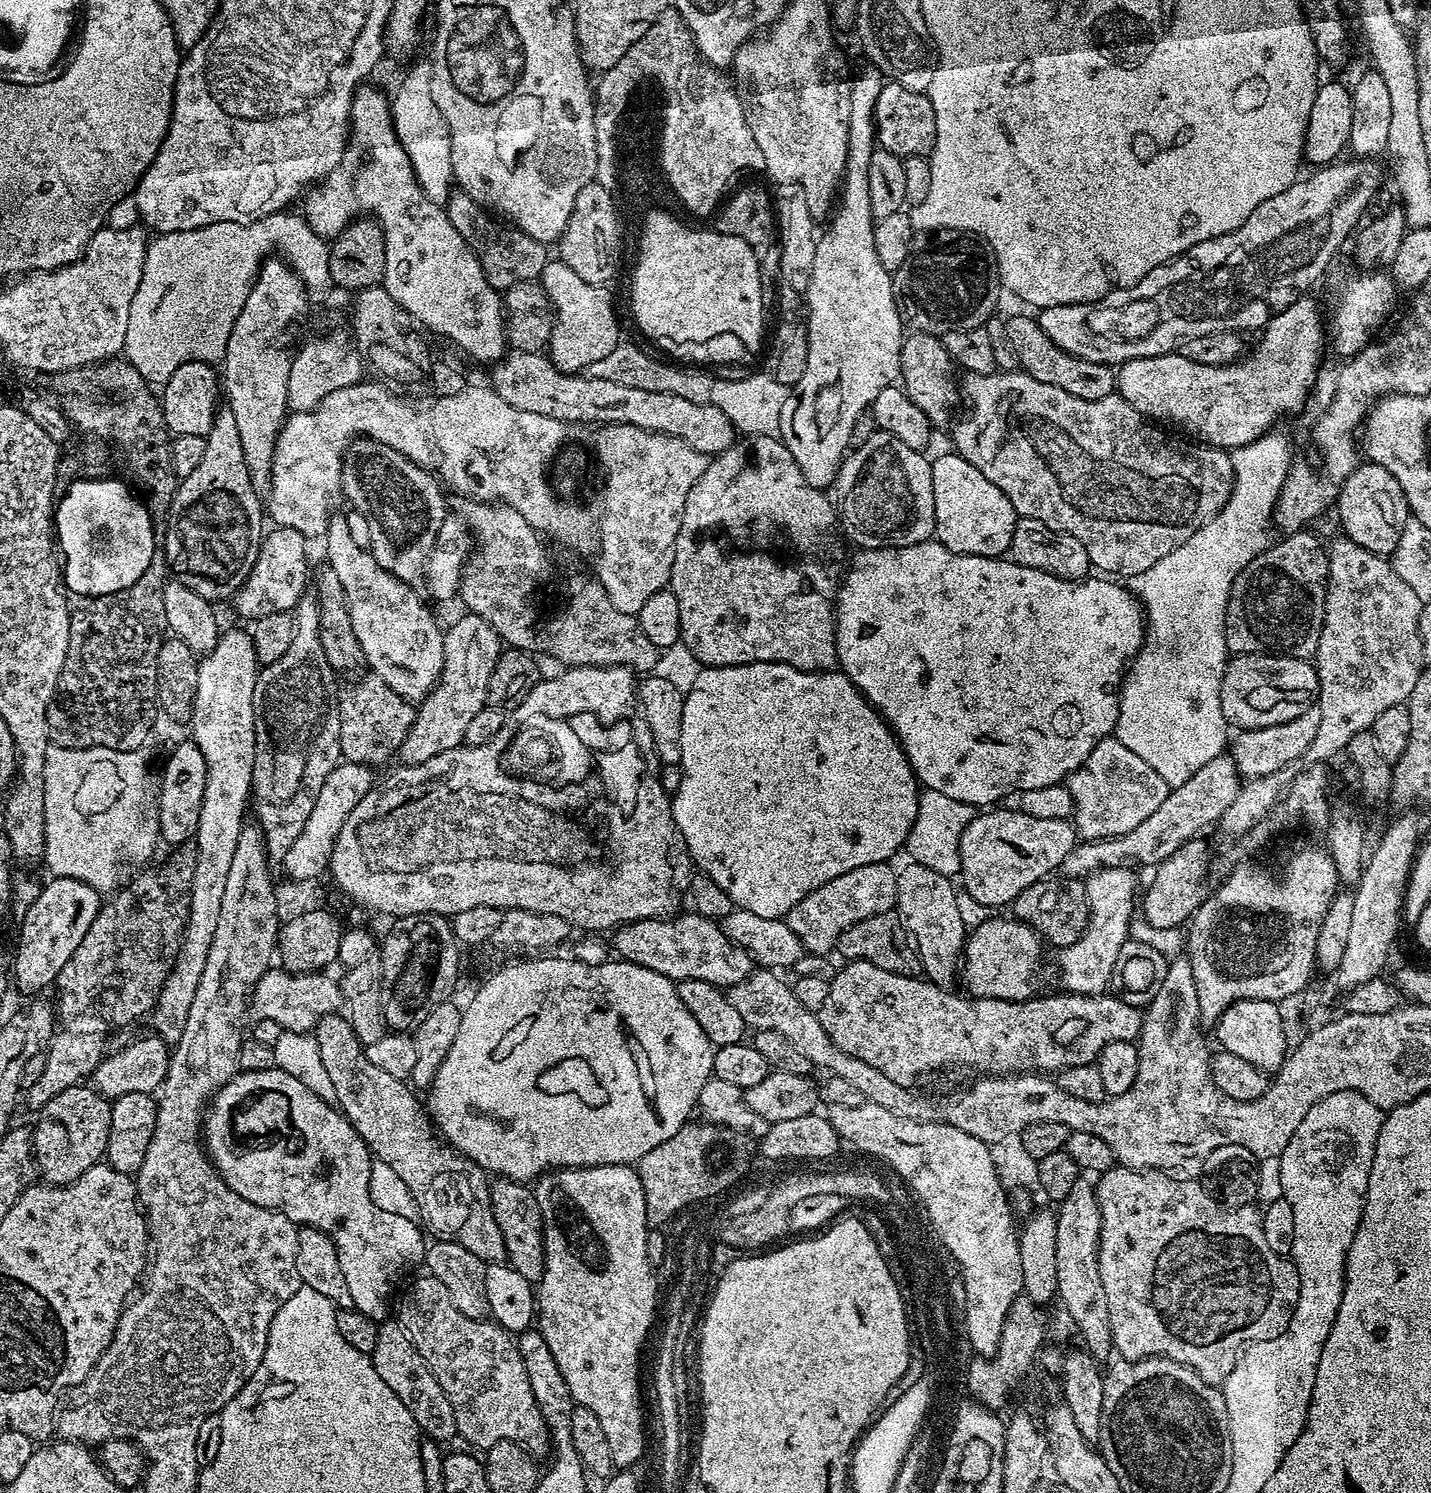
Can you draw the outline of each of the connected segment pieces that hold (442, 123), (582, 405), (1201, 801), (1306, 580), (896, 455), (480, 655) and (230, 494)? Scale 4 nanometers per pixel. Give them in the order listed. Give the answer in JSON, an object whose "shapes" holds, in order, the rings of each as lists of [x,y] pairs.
{"shapes":[[[[424,60],[413,66],[408,76],[402,81],[395,94],[392,94],[392,120],[407,156],[414,166],[416,181],[428,200],[445,203],[452,192],[454,177],[452,174],[453,158],[450,146],[449,127],[442,115],[442,110],[434,103],[432,90],[433,66]]],[[[512,350],[495,361],[491,368],[490,386],[502,398],[506,398],[506,402],[510,402],[514,410],[530,410],[530,414],[546,414],[546,418],[563,420],[572,426],[580,423],[592,424],[591,426],[629,424],[647,432],[661,432],[667,436],[682,438],[682,442],[694,446],[694,450],[706,454],[709,458],[719,456],[738,439],[738,431],[730,422],[730,418],[726,418],[726,414],[722,414],[722,410],[718,410],[718,406],[714,406],[711,402],[699,404],[690,402],[687,398],[678,398],[678,394],[662,394],[658,390],[638,390],[634,386],[618,386],[614,382],[590,378],[586,374],[563,372],[552,364],[547,355],[539,352]]],[[[1231,755],[1214,758],[1214,762],[1202,766],[1202,770],[1194,774],[1194,778],[1182,782],[1182,786],[1171,789],[1162,806],[1134,830],[1116,838],[1077,843],[1076,848],[1064,859],[1061,869],[1067,876],[1084,878],[1098,868],[1137,866],[1136,864],[1155,867],[1186,842],[1197,839],[1203,833],[1200,832],[1203,828],[1208,828],[1211,824],[1213,827],[1234,802],[1241,785],[1242,775]]],[[[1312,530],[1293,532],[1280,539],[1234,578],[1226,610],[1226,642],[1236,654],[1289,656],[1311,661],[1323,628],[1328,553]]],[[[879,430],[873,433],[861,448],[853,447],[845,455],[836,475],[834,496],[836,492],[843,535],[852,539],[857,549],[901,548],[933,539],[936,523],[932,460],[924,457],[921,449],[906,446],[906,442],[898,442],[890,434]]],[[[464,614],[461,620],[456,620],[447,626],[444,632],[445,660],[442,666],[440,680],[433,686],[432,692],[424,700],[419,701],[416,717],[402,742],[398,753],[401,765],[421,764],[446,750],[454,750],[464,744],[466,726],[476,717],[478,710],[488,704],[488,687],[490,674],[494,674],[494,662],[498,662],[502,651],[500,635],[482,618],[471,614]]],[[[226,406],[216,409],[214,426],[210,426],[208,435],[204,437],[206,450],[202,453],[202,462],[189,476],[177,483],[176,492],[171,503],[167,505],[168,529],[162,532],[164,558],[171,575],[180,580],[202,598],[218,602],[235,597],[236,591],[244,585],[254,562],[258,558],[260,541],[266,535],[266,512],[256,503],[261,503],[257,485],[252,483],[250,470],[246,466],[246,454],[242,454],[242,438],[238,434],[238,422],[234,418],[234,410]]]]}

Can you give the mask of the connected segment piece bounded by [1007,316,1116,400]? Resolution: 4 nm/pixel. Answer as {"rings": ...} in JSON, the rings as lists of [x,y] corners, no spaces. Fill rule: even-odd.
{"rings":[[[1016,316],[1007,321],[1007,326],[1019,367],[1038,378],[1038,382],[1046,382],[1046,386],[1058,386],[1058,390],[1066,390],[1066,394],[1074,394],[1074,398],[1083,400],[1097,400],[1113,395],[1116,388],[1116,372],[1109,365],[1086,362],[1060,349],[1047,337],[1038,320],[1032,316]]]}

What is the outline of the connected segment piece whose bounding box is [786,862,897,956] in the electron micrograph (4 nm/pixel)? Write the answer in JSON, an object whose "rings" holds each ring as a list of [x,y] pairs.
{"rings":[[[891,863],[871,864],[870,866],[858,866],[858,870],[846,870],[846,874],[838,874],[838,878],[830,878],[826,886],[818,886],[798,906],[794,906],[788,911],[786,922],[794,934],[798,934],[798,942],[802,942],[805,953],[813,956],[828,956],[836,947],[839,936],[844,930],[849,930],[856,922],[861,922],[864,918],[871,918],[876,914],[893,911],[896,902],[896,873],[895,867],[891,868]]]}

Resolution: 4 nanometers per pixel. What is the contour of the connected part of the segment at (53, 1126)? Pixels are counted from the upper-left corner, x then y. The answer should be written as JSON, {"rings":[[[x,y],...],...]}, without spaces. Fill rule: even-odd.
{"rings":[[[76,1084],[70,1090],[62,1090],[46,1106],[38,1110],[40,1116],[32,1128],[32,1155],[36,1158],[36,1166],[43,1183],[46,1184],[73,1184],[86,1170],[105,1159],[110,1138],[110,1114],[112,1100],[96,1091],[95,1087]]]}

